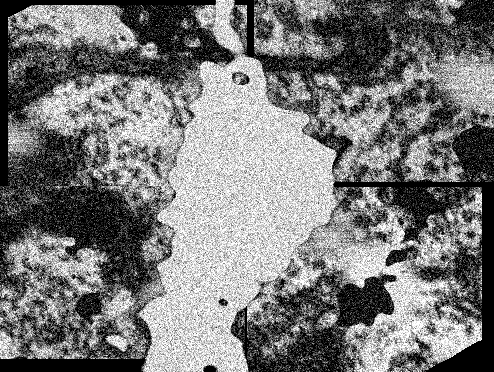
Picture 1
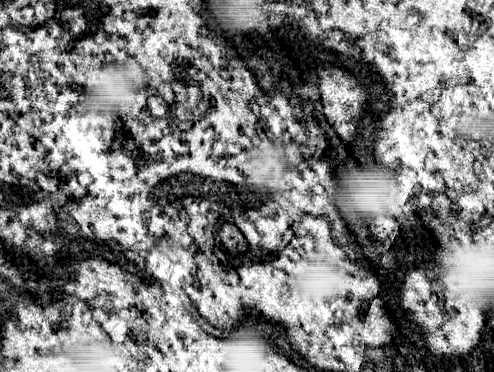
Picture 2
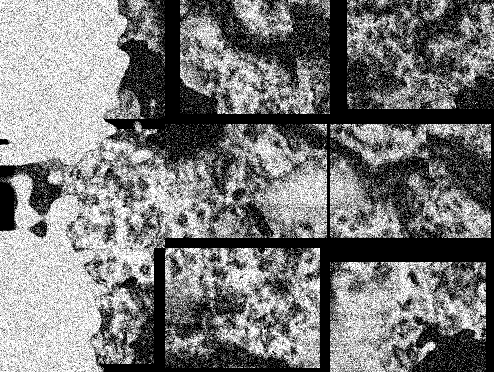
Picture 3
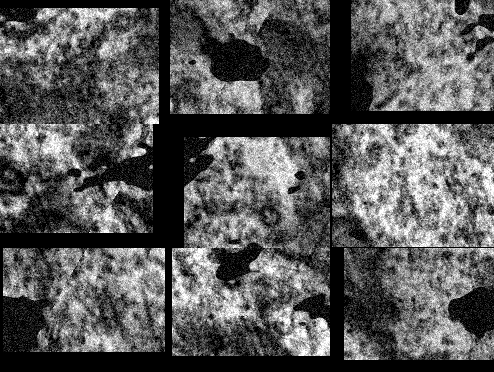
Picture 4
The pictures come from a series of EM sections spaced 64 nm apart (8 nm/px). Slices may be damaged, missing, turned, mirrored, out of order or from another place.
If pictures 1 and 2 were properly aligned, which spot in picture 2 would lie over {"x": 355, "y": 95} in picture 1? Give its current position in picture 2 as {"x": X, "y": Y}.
{"x": 113, "y": 232}

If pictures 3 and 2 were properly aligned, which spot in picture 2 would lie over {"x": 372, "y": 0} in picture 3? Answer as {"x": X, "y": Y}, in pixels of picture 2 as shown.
{"x": 23, "y": 17}

